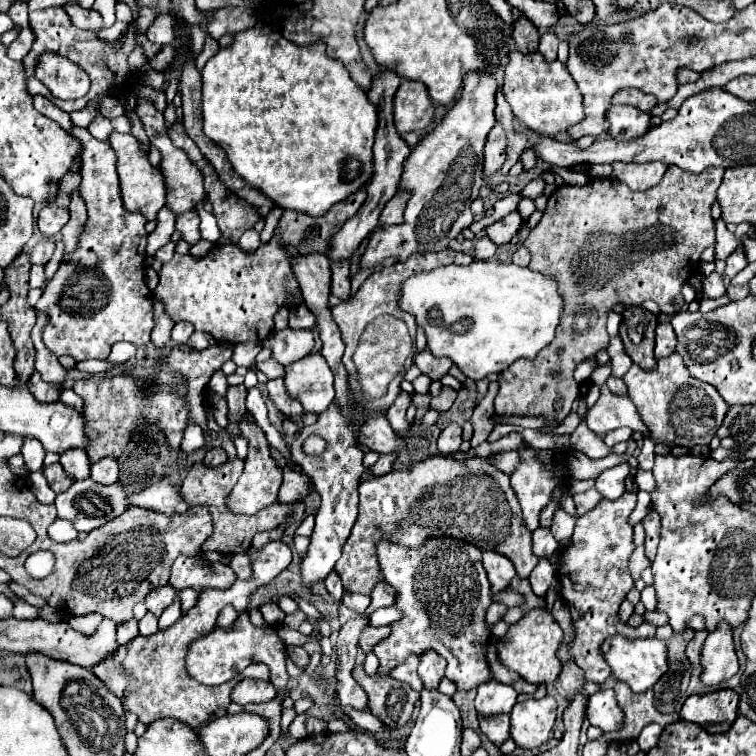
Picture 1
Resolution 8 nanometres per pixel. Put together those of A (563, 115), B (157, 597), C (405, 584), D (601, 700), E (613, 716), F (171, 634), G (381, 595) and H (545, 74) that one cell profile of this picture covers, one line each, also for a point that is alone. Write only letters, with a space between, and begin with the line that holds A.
A H
B
C
D E
F
G

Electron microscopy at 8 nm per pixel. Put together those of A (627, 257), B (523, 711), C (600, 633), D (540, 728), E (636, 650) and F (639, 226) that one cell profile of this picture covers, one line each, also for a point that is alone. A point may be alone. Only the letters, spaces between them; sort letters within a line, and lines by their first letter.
A F
B D
C
E

